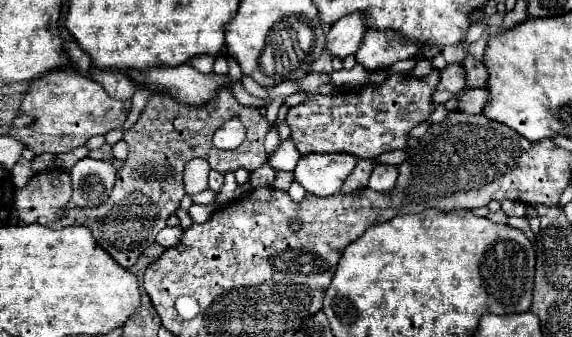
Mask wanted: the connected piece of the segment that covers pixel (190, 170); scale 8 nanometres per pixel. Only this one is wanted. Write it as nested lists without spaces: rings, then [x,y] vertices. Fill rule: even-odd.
[[[190,160],[184,168],[184,188],[186,194],[198,194],[208,188],[208,172],[210,166],[204,160]]]

